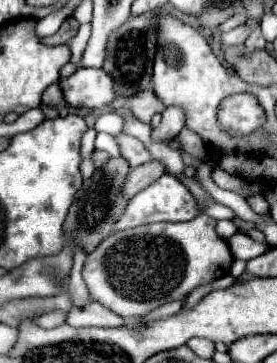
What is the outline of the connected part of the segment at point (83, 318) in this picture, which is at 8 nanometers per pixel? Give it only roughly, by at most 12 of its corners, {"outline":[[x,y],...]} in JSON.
{"outline":[[93,301],[73,305],[67,323],[73,327],[121,327],[125,319]]}

